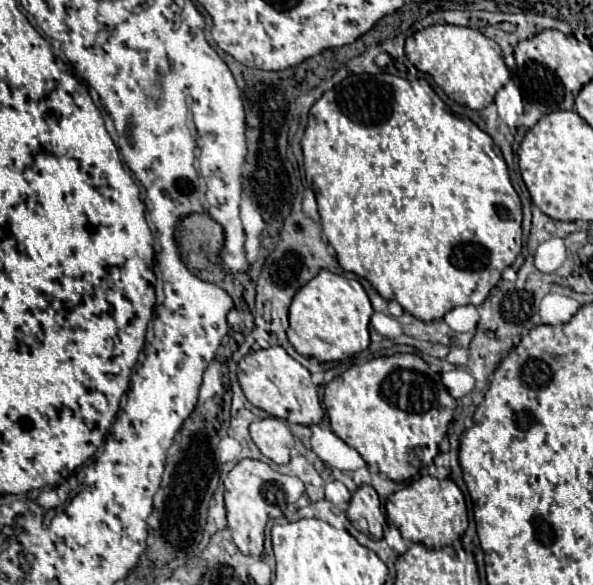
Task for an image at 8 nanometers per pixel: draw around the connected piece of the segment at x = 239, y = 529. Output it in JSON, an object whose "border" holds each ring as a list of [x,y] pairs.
{"border":[[[242,459],[224,479],[224,503],[226,503],[226,517],[228,517],[228,529],[232,531],[232,539],[236,547],[250,557],[260,557],[262,543],[264,543],[264,527],[268,523],[268,501],[264,487],[268,483],[276,483],[282,491],[288,503],[296,503],[300,495],[304,493],[304,483],[296,477],[282,475],[274,471],[268,463],[254,461],[254,459]]]}

